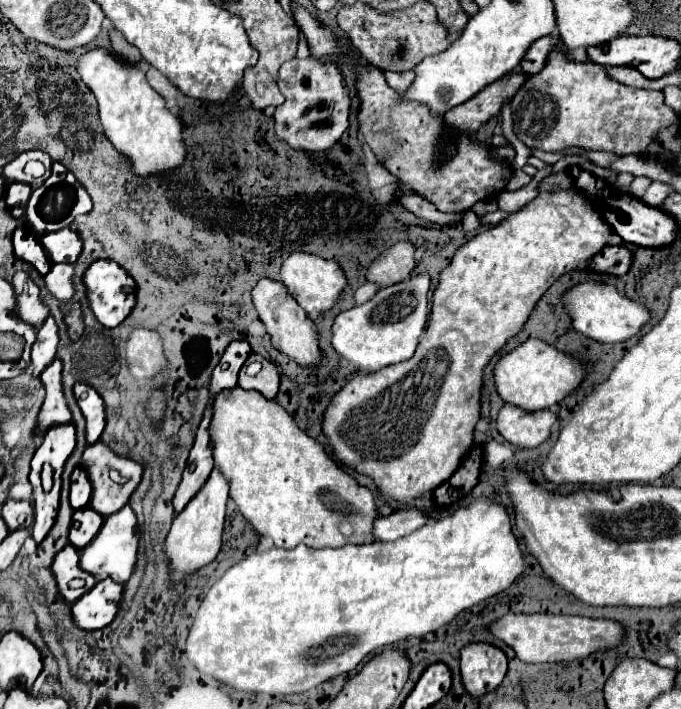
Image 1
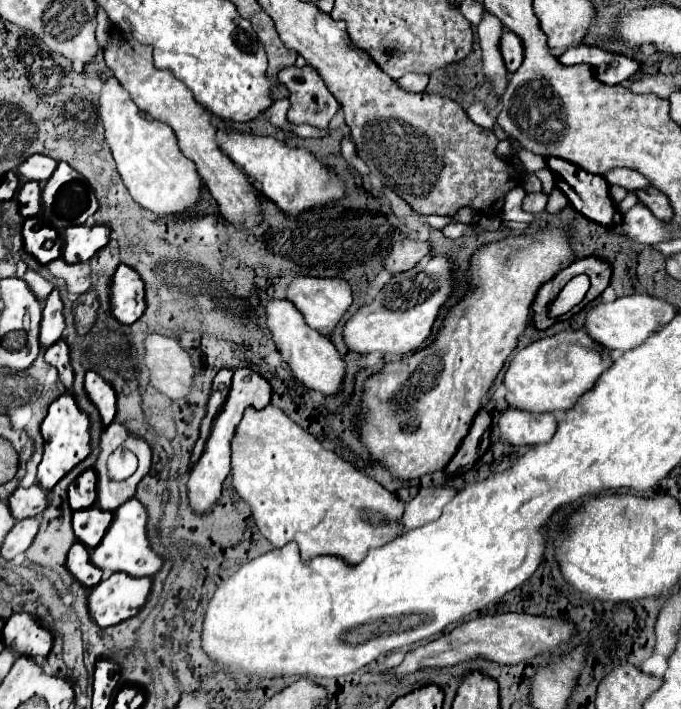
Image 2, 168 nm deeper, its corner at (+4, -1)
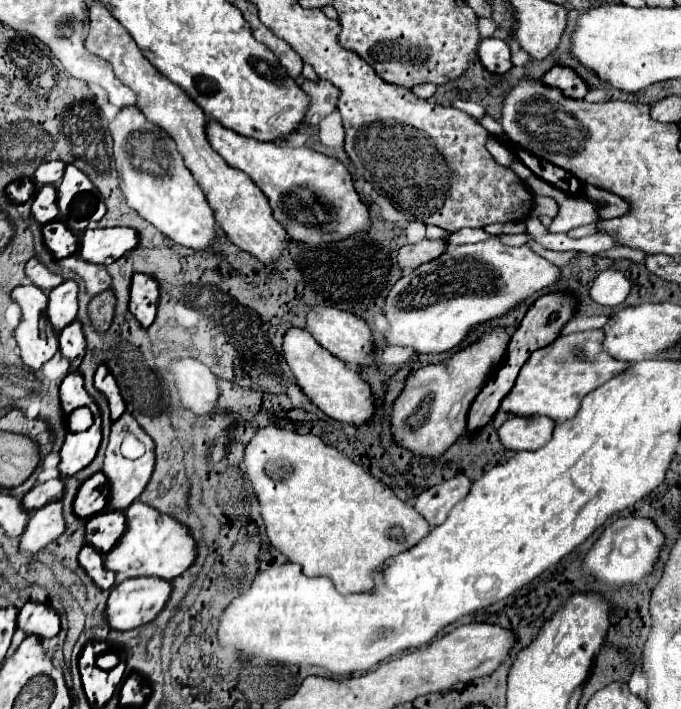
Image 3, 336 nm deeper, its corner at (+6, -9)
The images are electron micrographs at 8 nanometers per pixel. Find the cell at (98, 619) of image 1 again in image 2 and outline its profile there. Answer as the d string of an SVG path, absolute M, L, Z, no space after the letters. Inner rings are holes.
M124 572L112 574L108 580L102 580L96 588L90 590L90 596L88 596L90 618L100 628L106 628L106 626L114 626L114 624L134 616L142 608L142 604L146 602L150 586L152 586L152 578L134 578L134 576L128 576Z

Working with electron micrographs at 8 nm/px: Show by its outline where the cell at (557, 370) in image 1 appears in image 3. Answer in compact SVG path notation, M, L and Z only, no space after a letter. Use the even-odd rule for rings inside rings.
M602 330L572 332L568 336L560 336L552 346L536 350L522 366L514 388L502 400L500 408L514 416L548 416L556 422L574 418L582 398L590 390L598 388L630 366L628 362L618 362L610 354L606 354L602 348L602 340Z

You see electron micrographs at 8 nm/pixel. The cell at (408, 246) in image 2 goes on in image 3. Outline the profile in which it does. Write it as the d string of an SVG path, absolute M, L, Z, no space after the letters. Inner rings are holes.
M420 240L416 244L408 244L400 248L398 264L400 268L418 268L424 262L430 262L432 258L438 258L446 250L444 240Z

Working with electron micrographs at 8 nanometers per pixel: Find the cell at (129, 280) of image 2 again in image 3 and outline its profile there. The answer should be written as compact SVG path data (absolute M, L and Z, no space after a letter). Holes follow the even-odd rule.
M134 274L130 292L130 312L144 328L148 328L156 318L158 298L160 298L158 280L154 280L148 274Z

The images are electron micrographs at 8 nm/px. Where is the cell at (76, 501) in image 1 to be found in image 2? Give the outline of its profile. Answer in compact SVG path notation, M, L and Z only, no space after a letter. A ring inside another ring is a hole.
M92 468L84 470L68 488L68 500L72 510L90 508L96 500L96 472Z

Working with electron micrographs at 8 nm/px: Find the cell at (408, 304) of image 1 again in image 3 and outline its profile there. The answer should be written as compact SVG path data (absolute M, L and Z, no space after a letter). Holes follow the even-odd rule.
M486 238L476 244L462 244L452 250L446 250L440 258L434 258L418 268L412 274L402 276L386 298L386 320L390 324L390 332L386 340L398 346L410 346L418 354L438 354L458 348L476 326L496 320L508 312L512 312L518 304L528 300L530 296L544 292L546 288L558 284L562 278L560 268L552 262L544 260L530 246L506 246L500 238Z

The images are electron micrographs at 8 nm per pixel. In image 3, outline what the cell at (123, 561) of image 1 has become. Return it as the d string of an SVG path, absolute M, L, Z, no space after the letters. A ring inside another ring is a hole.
M140 500L132 502L124 512L128 518L126 536L122 536L118 546L114 546L114 550L110 550L110 554L104 556L104 564L108 570L126 578L160 576L164 580L174 580L194 564L198 548L186 524L178 522L176 518L170 518L168 514L158 512L156 508Z

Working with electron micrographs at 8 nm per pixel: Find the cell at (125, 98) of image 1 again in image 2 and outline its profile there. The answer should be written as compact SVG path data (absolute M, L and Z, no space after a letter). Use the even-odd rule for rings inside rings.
M100 74L98 78L102 82L98 100L100 118L104 120L106 130L106 142L112 150L118 172L130 196L140 206L156 214L176 214L192 210L198 204L202 180L196 172L196 166L178 148L174 130L160 120L154 120L150 116L146 118L114 76L106 78L104 74ZM120 162L124 166L120 166Z

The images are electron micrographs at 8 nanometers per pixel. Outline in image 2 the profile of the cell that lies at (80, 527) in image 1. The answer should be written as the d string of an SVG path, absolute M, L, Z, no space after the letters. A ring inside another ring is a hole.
M96 506L86 508L86 510L78 510L72 516L74 534L84 546L94 548L94 546L98 546L104 532L108 530L110 520L112 520L112 514L96 508Z

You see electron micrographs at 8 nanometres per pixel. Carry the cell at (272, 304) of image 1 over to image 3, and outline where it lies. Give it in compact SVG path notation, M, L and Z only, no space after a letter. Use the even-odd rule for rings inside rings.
M292 328L284 336L284 358L294 372L298 386L302 392L332 420L338 420L342 424L352 424L352 426L362 426L362 424L372 424L374 420L374 394L366 380L352 368L348 368L344 362L334 358L328 350L324 350L312 334L300 328Z

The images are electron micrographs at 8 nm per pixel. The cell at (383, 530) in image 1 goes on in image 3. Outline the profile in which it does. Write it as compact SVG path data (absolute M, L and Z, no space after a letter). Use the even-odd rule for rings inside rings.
M456 474L454 478L424 490L416 498L414 508L430 522L430 526L440 526L448 518L450 510L460 500L466 498L466 494L470 492L470 486L472 486L472 480L468 476Z

